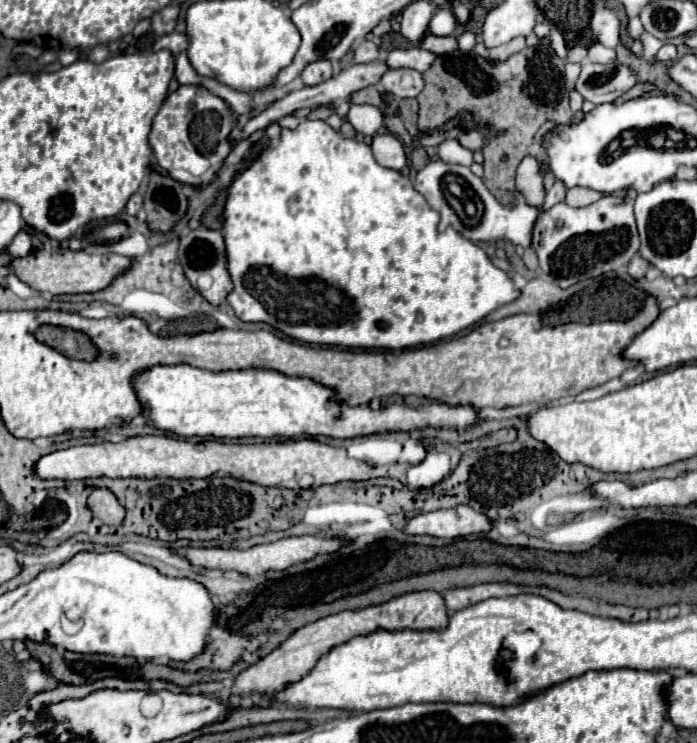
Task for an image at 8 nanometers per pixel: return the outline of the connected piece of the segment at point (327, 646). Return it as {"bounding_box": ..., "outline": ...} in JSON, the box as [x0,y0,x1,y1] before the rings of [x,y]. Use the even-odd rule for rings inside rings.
{"bounding_box":[233,590,447,694],"outline":[[[423,590],[409,592],[403,596],[395,596],[383,604],[367,606],[361,610],[343,610],[325,618],[319,618],[303,628],[295,630],[285,642],[281,642],[271,654],[261,658],[257,664],[249,666],[235,678],[233,692],[235,694],[271,694],[283,688],[289,682],[303,678],[319,660],[319,656],[327,654],[335,644],[343,644],[343,640],[351,640],[351,636],[373,632],[375,628],[399,630],[399,628],[439,628],[447,620],[447,610],[439,592]]]}

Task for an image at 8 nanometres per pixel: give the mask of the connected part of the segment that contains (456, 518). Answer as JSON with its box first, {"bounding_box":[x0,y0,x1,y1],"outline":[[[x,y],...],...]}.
{"bounding_box":[405,506,491,538],"outline":[[[455,506],[449,510],[435,510],[427,514],[419,514],[411,518],[405,526],[405,532],[409,534],[431,534],[437,538],[459,538],[459,536],[469,536],[477,532],[489,532],[491,530],[491,520],[473,510],[471,506]]]}

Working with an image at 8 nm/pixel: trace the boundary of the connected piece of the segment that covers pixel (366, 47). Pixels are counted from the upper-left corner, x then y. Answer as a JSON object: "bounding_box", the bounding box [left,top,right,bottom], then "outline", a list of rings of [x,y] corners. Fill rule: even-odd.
{"bounding_box":[353,40,379,64],"outline":[[[363,40],[363,42],[359,42],[359,44],[353,46],[353,58],[359,64],[369,64],[369,62],[373,62],[373,60],[379,58],[379,48],[371,40]]]}

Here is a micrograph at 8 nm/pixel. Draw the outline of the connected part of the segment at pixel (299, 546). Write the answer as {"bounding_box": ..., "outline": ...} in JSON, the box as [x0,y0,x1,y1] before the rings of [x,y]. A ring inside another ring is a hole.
{"bounding_box":[175,536,343,576],"outline":[[[299,536],[299,538],[285,538],[277,540],[271,544],[259,544],[249,550],[223,550],[223,548],[181,548],[175,550],[179,556],[187,558],[195,566],[207,568],[207,570],[237,570],[245,576],[257,576],[265,570],[285,570],[293,564],[305,562],[317,554],[323,552],[335,552],[343,546],[343,540],[333,540],[333,538],[319,538],[319,536]]]}

